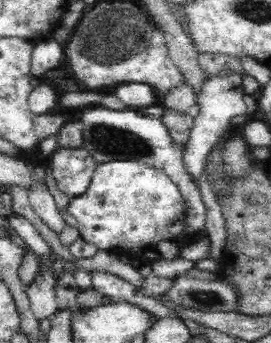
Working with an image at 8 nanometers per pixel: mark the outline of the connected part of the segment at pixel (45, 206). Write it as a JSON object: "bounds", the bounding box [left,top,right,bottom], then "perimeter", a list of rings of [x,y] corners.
{"bounds":[28,185,65,235],"perimeter":[[[35,185],[28,189],[28,197],[30,204],[34,209],[35,213],[41,217],[43,223],[59,235],[65,226],[61,213],[57,206],[55,206],[55,200],[49,192],[47,186]]]}

